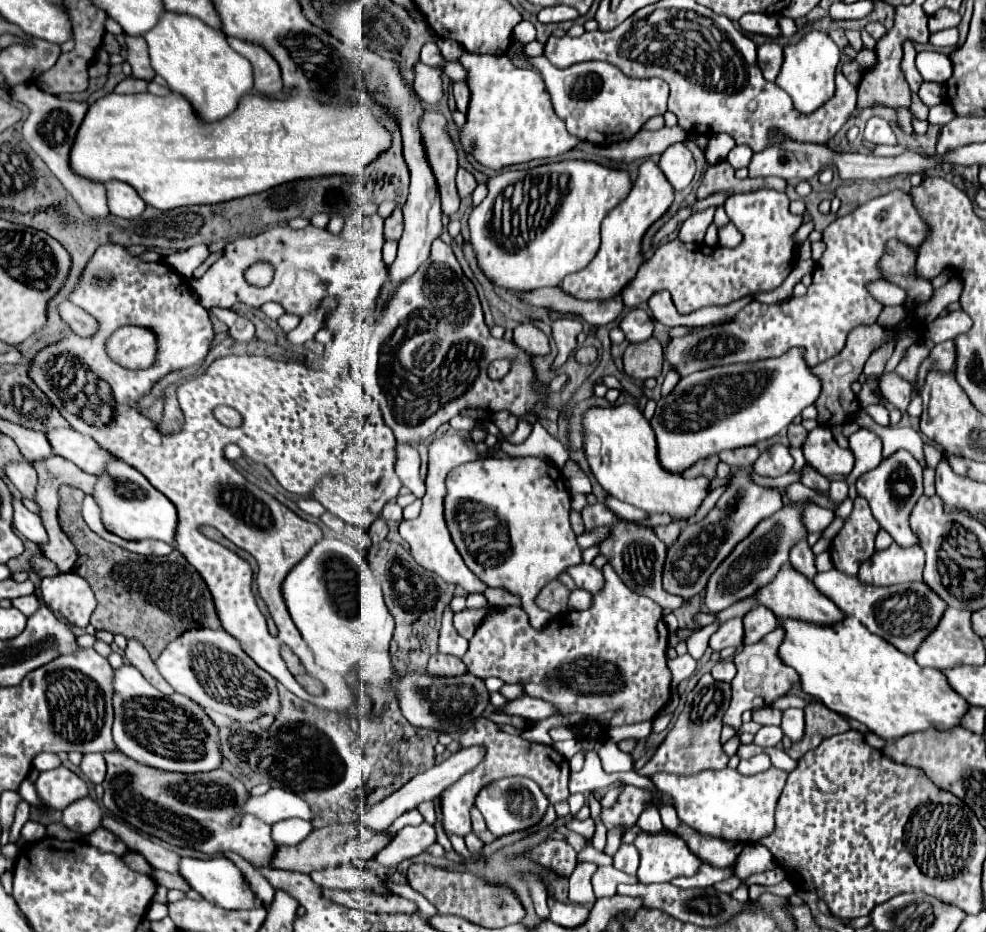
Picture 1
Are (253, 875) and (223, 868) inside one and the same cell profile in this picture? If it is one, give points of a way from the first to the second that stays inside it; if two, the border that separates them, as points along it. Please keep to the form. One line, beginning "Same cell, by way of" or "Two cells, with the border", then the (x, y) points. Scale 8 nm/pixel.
Two cells, with the border (220, 854), (240, 868), (245, 879), (250, 882), (251, 889), (256, 893), (257, 901), (260, 902), (261, 906)

